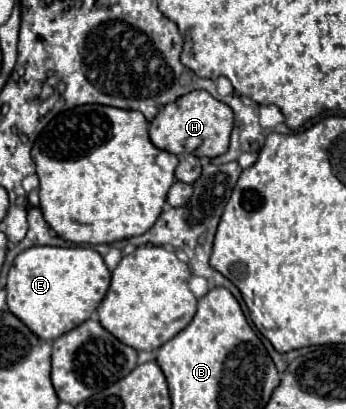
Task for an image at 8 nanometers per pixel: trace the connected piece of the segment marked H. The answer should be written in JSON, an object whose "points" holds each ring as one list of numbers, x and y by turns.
{"points":[[192,91,174,103,168,103,154,117,150,123,150,139,158,149,170,151,174,155,192,153,196,157,218,157,228,151,232,121,234,113,226,103,214,99,208,91]]}

